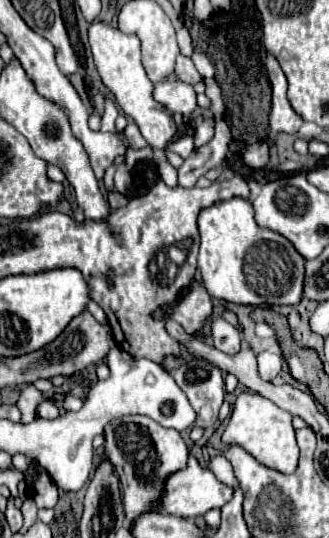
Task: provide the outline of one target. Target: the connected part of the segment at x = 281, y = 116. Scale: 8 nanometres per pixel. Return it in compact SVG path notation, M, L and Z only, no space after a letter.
M267 54L265 58L265 68L269 74L269 82L273 88L273 108L269 114L269 126L271 126L271 134L269 134L269 146L275 144L275 136L279 132L287 132L287 134L295 134L301 124L303 118L291 108L289 100L287 100L287 80L285 74L279 66L279 62Z

